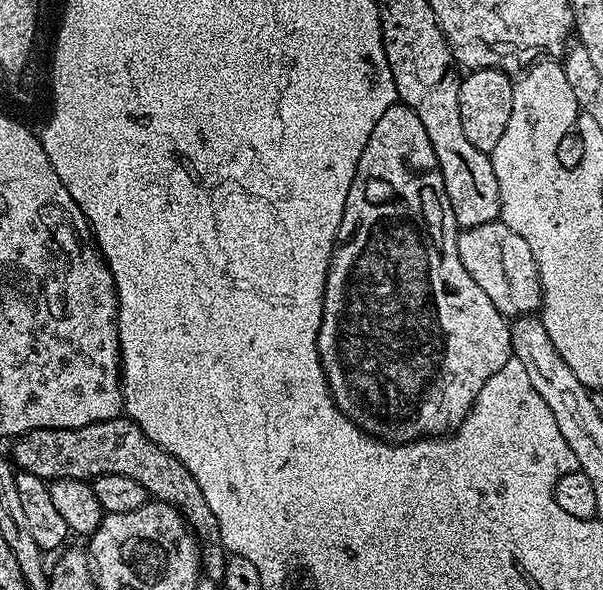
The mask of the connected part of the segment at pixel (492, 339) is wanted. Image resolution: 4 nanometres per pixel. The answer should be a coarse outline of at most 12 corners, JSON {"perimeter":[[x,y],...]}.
{"perimeter":[[377,118],[325,282],[336,406],[441,436],[512,359],[421,118]]}

